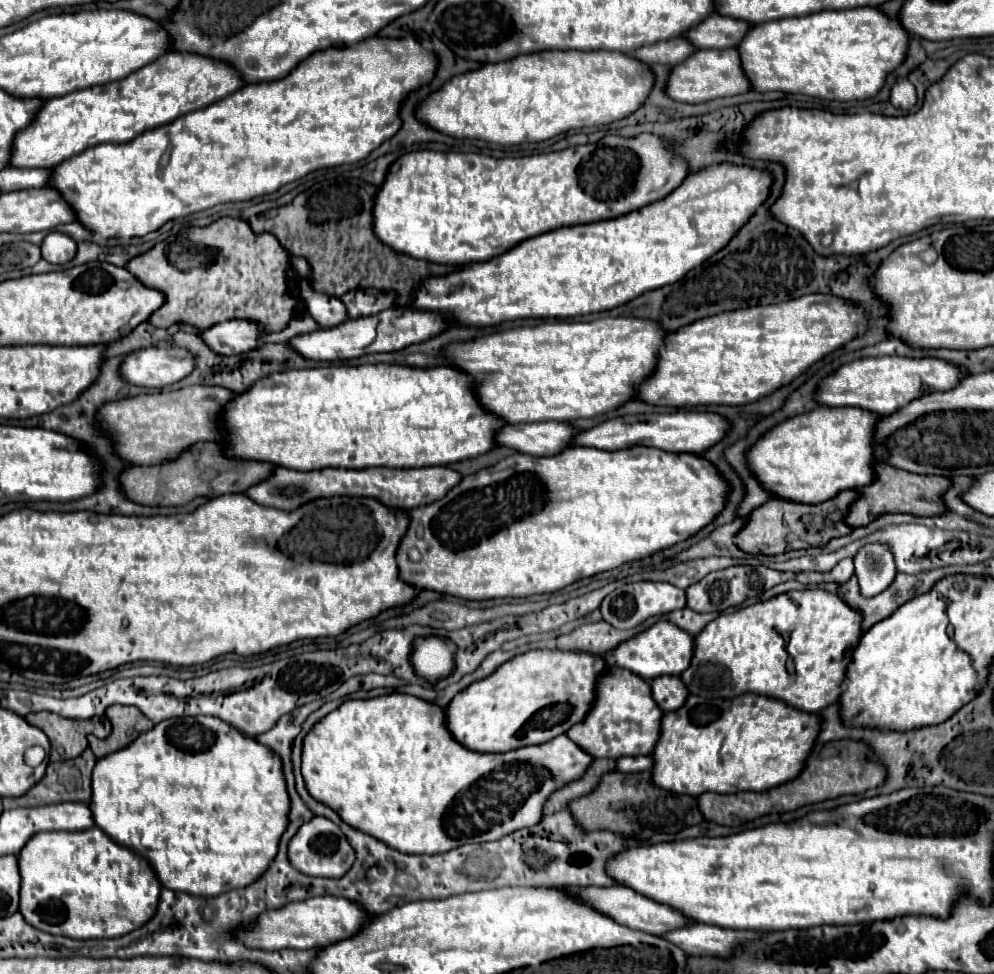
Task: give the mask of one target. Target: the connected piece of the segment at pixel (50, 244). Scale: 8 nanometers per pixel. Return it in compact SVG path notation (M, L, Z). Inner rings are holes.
M52 231L46 235L46 239L42 241L40 247L42 247L42 257L46 261L62 265L62 263L68 263L74 259L78 245L76 245L76 241L68 239L68 235Z

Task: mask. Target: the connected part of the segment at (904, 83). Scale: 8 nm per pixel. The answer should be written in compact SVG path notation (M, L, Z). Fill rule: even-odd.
M900 79L890 93L890 103L898 109L912 109L916 105L918 97L916 97L916 89L908 79Z

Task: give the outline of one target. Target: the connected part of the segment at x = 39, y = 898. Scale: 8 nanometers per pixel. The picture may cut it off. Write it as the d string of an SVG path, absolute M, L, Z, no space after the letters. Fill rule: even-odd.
M98 827L80 833L40 833L18 853L18 867L22 877L20 913L28 925L50 935L64 935L70 939L120 937L144 925L154 915L158 905L160 883L152 867L140 855L116 845Z

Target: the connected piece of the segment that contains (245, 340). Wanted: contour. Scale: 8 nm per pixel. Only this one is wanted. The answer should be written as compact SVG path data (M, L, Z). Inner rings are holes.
M242 319L224 321L200 333L206 347L218 355L238 355L256 349L258 335L260 335L260 325Z

